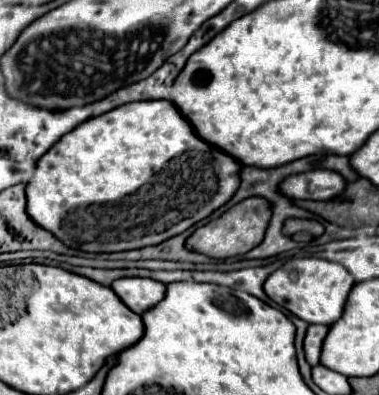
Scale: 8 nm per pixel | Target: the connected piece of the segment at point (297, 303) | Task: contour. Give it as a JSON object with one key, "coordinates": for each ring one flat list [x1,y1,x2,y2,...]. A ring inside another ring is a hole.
{"coordinates":[[300,257,290,258,280,269,276,269,266,279,264,291,274,303,288,309,302,321,332,325,336,319,340,319,352,285,352,275,348,275,348,271,340,263,332,263,318,257]]}

